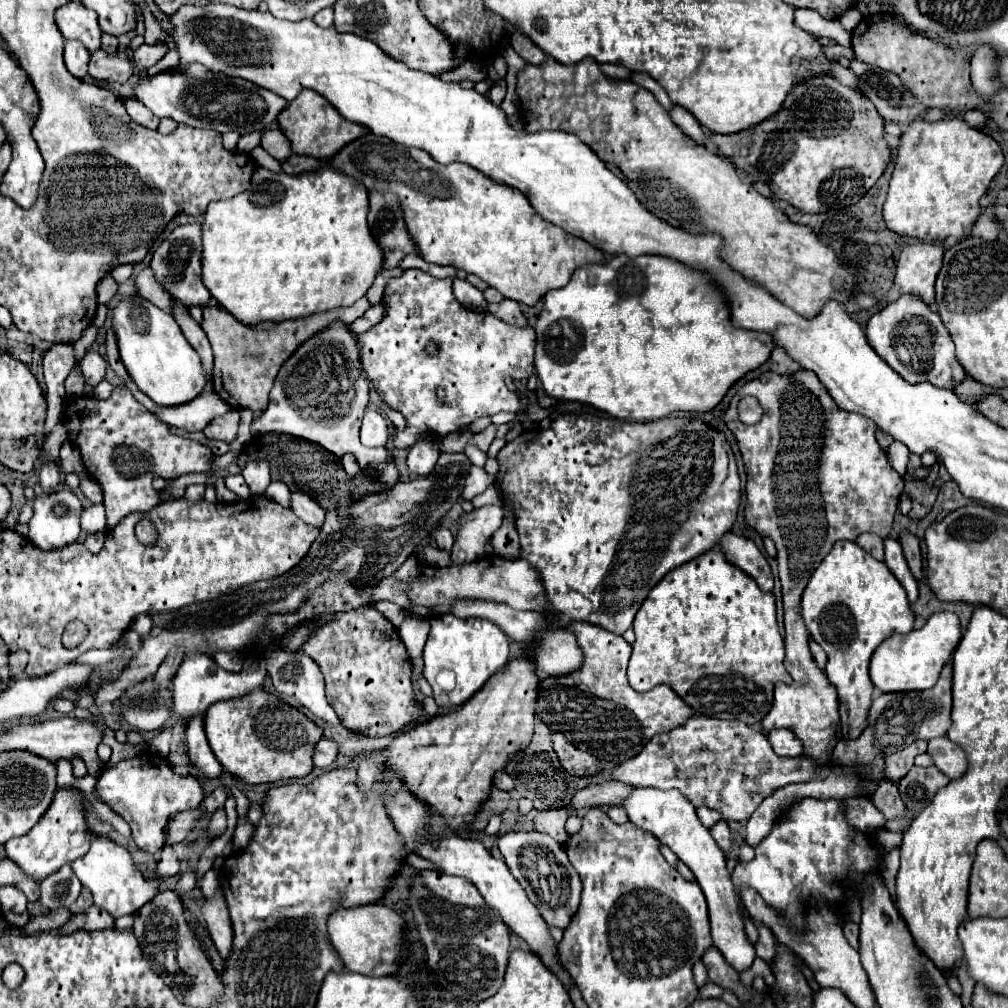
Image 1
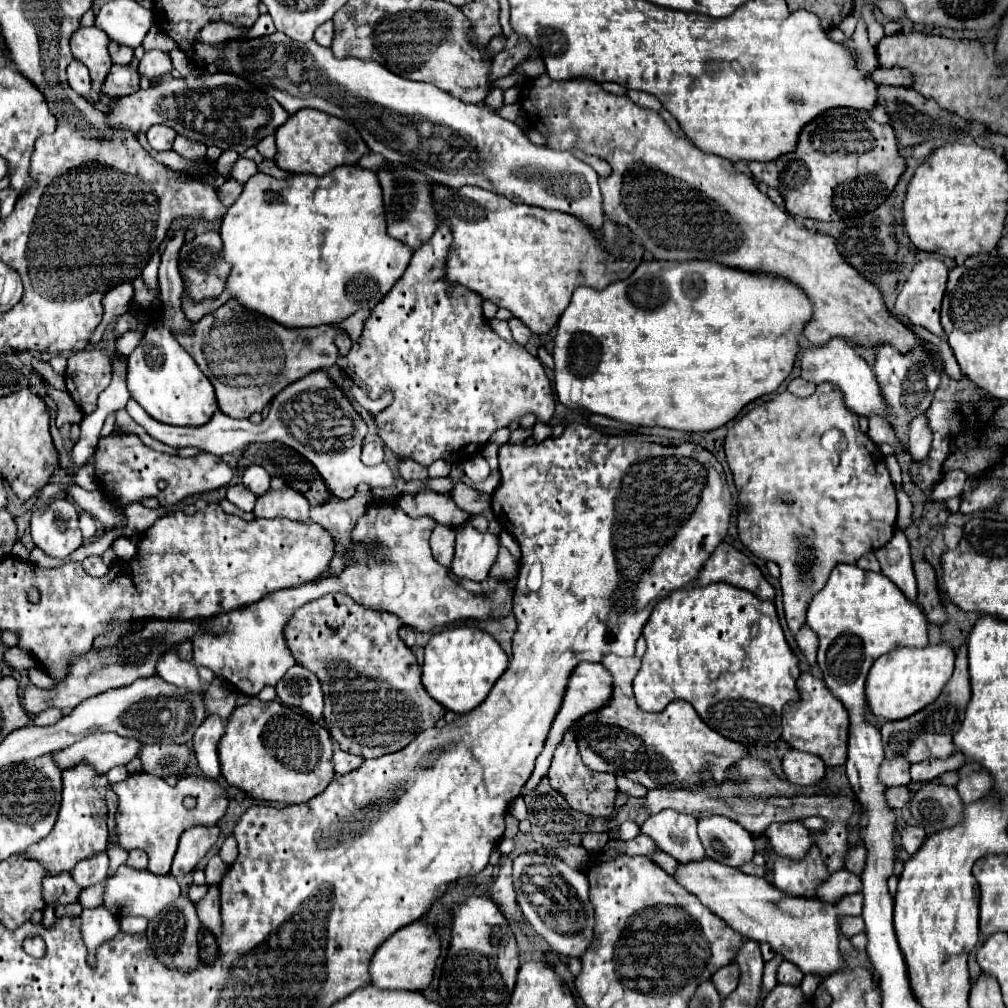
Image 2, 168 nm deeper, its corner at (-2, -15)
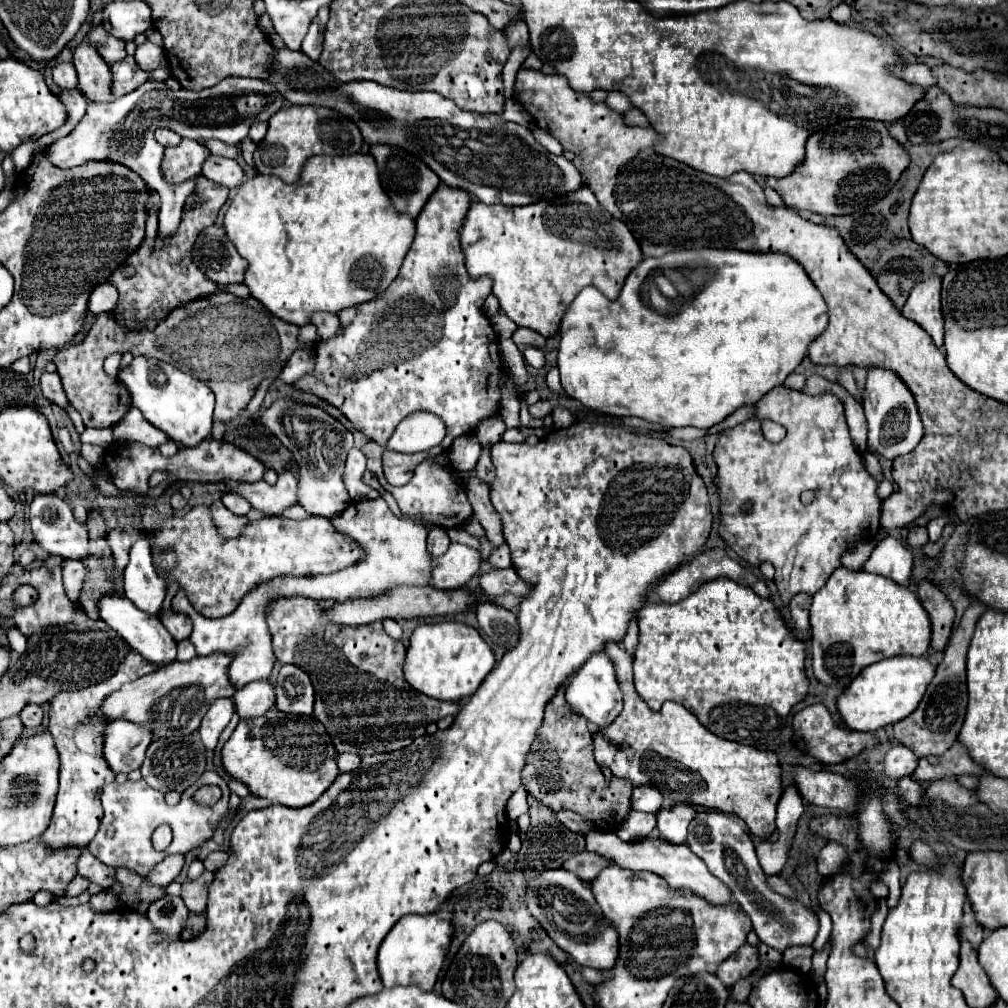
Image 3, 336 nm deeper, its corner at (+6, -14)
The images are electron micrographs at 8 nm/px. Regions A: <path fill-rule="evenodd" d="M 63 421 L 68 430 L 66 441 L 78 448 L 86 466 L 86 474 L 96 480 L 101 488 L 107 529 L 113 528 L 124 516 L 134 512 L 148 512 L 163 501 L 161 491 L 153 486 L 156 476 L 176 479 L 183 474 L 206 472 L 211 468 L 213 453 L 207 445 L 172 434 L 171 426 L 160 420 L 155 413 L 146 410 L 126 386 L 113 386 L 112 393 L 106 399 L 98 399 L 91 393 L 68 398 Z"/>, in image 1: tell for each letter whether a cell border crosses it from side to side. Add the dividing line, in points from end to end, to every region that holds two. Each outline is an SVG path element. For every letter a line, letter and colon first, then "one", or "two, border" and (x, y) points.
A: one

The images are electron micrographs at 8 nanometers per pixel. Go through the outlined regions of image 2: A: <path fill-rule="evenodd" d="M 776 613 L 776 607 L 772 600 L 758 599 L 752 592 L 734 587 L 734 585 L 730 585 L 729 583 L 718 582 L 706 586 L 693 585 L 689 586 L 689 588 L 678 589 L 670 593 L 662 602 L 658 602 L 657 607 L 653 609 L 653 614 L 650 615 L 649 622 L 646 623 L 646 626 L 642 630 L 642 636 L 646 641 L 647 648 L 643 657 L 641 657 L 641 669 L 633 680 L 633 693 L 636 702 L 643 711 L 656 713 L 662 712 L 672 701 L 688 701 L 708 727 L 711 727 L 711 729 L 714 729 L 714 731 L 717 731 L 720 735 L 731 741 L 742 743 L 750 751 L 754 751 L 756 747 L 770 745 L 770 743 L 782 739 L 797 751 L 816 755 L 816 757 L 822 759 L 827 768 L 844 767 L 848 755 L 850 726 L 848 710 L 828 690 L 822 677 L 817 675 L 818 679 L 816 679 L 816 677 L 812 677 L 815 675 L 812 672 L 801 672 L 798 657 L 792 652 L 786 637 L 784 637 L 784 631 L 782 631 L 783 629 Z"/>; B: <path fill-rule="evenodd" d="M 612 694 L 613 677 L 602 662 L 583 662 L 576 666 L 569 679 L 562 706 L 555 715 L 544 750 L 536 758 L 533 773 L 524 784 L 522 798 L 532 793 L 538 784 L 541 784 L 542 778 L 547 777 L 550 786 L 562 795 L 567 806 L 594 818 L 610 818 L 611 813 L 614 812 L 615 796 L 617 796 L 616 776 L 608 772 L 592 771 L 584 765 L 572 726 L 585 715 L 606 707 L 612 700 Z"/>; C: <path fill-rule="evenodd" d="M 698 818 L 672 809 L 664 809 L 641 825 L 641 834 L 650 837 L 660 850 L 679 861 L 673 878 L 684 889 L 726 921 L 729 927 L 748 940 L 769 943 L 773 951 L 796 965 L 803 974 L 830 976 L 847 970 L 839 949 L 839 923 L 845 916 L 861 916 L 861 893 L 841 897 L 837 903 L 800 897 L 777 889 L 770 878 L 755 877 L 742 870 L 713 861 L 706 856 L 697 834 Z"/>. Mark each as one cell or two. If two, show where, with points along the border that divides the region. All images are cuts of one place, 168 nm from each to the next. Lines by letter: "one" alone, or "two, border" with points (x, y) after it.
A: two, border (801, 672), (796, 680), (799, 698), (789, 702), (782, 709), (781, 738)
B: two, border (571, 727), (562, 734), (555, 745), (547, 769), (547, 776)
C: two, border (707, 856), (698, 860), (679, 863)

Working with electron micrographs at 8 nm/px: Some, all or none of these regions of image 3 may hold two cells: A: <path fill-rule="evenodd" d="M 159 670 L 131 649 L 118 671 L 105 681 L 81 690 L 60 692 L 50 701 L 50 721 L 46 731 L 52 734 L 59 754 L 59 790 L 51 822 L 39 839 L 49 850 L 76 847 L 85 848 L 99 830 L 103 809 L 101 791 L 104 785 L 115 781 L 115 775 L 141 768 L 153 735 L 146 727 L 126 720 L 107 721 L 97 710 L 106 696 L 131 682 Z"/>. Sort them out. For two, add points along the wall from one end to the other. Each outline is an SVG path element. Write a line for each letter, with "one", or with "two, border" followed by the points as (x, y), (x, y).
A: two, border (106, 720), (102, 730), (102, 754), (106, 765), (115, 774)

